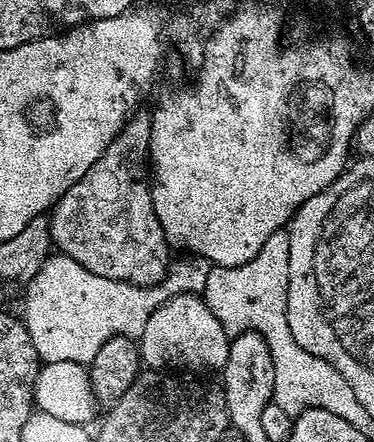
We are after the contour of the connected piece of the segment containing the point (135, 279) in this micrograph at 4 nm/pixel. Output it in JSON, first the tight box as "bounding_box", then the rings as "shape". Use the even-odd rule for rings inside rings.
{"bounding_box":[48,113,170,287],"shape":[[[136,113],[125,123],[124,128],[106,145],[102,157],[86,169],[86,173],[52,206],[48,228],[52,234],[52,246],[57,252],[90,269],[90,273],[98,273],[98,277],[110,277],[110,281],[122,281],[139,287],[149,287],[160,283],[170,266],[170,248],[162,233],[162,225],[158,225],[158,217],[152,204],[150,186],[150,129],[151,114]]]}

